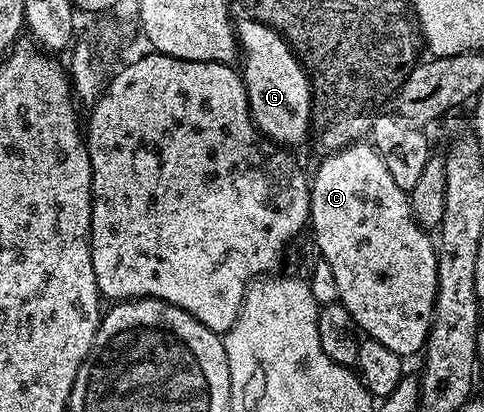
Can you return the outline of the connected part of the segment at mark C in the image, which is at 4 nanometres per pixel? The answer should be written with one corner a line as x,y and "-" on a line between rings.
368,141
352,143
346,149
342,149
333,155
325,155
319,160
316,167
316,176
313,174
310,179
312,196
310,197
310,231
316,234
316,247
319,258
325,259
334,269
334,282
338,284
338,302
350,313
355,326
367,338
378,341
386,345
386,349
394,349
401,357
408,355
419,356
424,350
424,344
428,341
428,330
432,324
432,314
436,304
436,286
438,285
438,261
436,260
436,244
433,236
425,228
419,227
416,218
412,215
412,210
408,204
408,192
403,191
395,183
394,177
390,177
390,172
386,170
386,165
382,165
382,157
376,152
375,146

